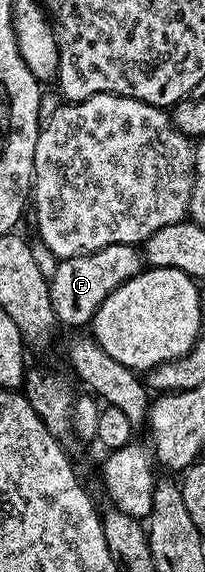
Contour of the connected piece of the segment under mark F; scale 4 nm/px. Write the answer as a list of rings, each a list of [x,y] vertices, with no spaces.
[[[117,243],[89,255],[77,255],[73,259],[60,261],[57,271],[49,278],[49,299],[53,303],[55,320],[60,326],[90,326],[101,303],[129,279],[133,279],[145,268],[145,258],[136,246]]]

